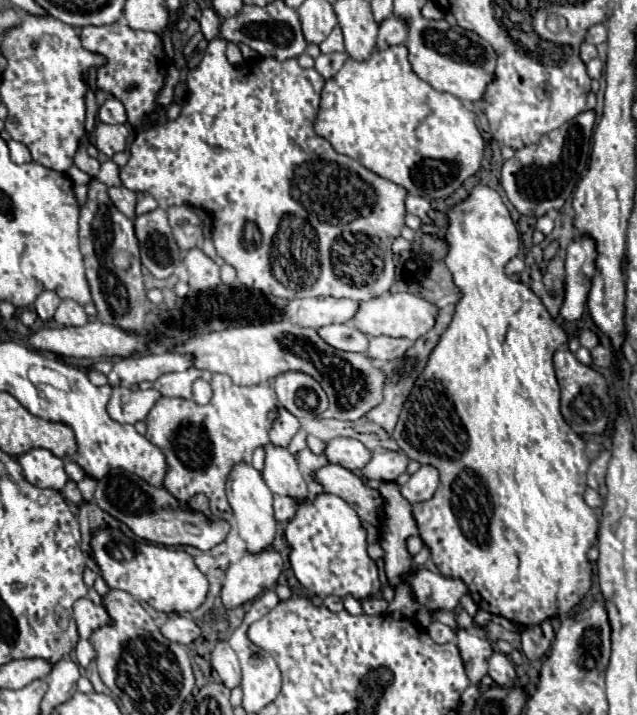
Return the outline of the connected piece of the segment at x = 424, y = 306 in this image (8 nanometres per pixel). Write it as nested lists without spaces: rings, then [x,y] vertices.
[[[387,293],[367,303],[361,303],[359,313],[353,317],[353,325],[371,337],[387,335],[387,337],[405,337],[415,341],[423,337],[427,331],[431,331],[437,315],[439,315],[439,309],[423,297],[411,295],[411,293]]]

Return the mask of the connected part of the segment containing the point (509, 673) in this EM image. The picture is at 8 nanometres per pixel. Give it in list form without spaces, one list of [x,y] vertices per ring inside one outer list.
[[[493,653],[489,659],[489,675],[491,679],[501,687],[513,687],[515,685],[515,667],[511,659],[503,653]]]

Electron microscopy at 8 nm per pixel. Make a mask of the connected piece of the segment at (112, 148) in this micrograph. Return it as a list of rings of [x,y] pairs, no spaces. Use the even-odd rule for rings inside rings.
[[[97,123],[93,133],[93,143],[101,153],[105,153],[107,157],[113,157],[115,153],[125,151],[128,136],[129,129],[125,124]]]

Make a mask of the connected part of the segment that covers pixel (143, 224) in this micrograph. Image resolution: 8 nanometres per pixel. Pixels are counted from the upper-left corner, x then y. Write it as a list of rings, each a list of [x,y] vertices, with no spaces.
[[[155,209],[135,219],[135,235],[139,241],[141,263],[157,277],[167,279],[181,263],[181,251],[167,223],[167,211]]]

